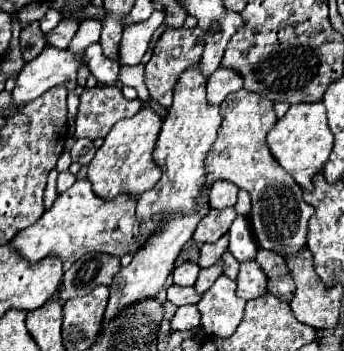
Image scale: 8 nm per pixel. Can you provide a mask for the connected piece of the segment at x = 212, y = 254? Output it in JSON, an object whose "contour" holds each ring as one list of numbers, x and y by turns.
{"contour":[[224,234,218,242,214,244,204,244,200,248,200,260,198,260,198,266,200,268,210,268,212,264,218,262,218,258,228,250,228,236]]}

